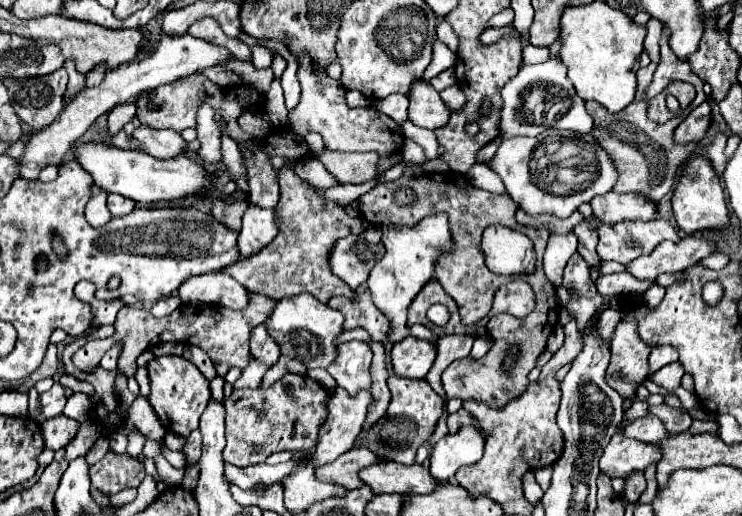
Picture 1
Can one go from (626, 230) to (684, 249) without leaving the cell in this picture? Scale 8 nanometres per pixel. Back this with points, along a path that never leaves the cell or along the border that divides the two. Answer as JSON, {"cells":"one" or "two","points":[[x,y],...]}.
{"cells":"two","points":[[627,266],[644,255],[652,254],[652,251],[660,243],[667,240],[677,242],[677,240],[681,239]]}

